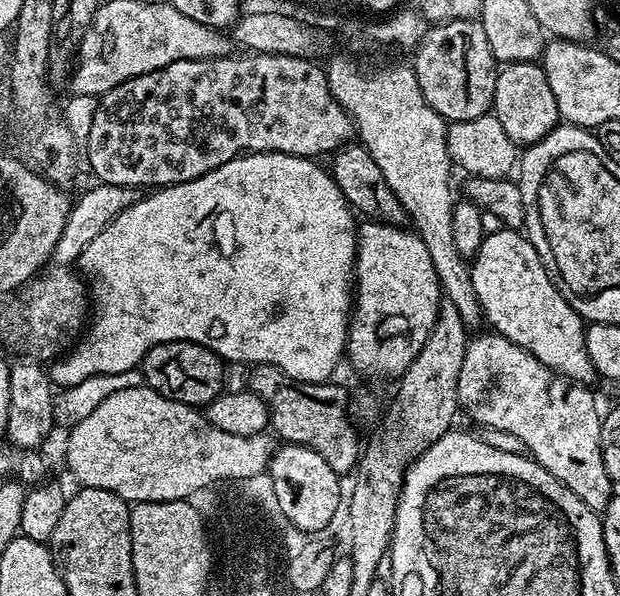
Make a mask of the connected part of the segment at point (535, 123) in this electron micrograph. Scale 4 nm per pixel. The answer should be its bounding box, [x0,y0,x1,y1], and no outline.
[493,61,561,148]

